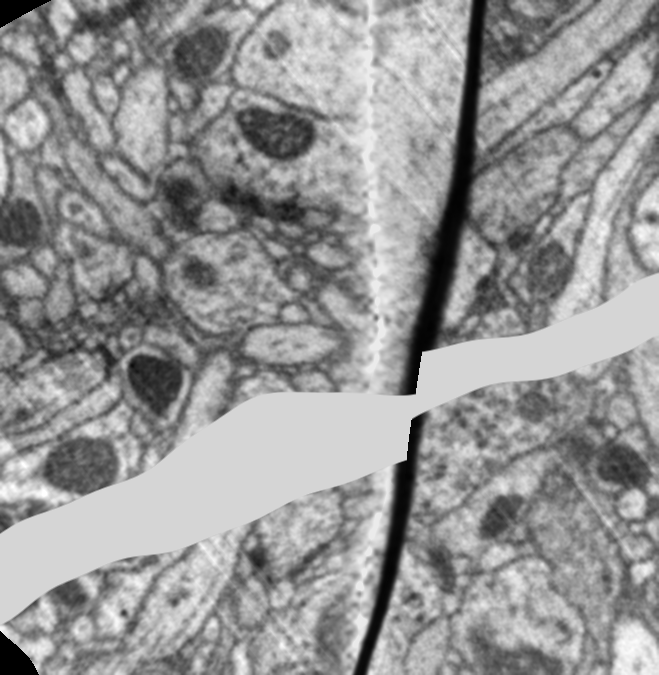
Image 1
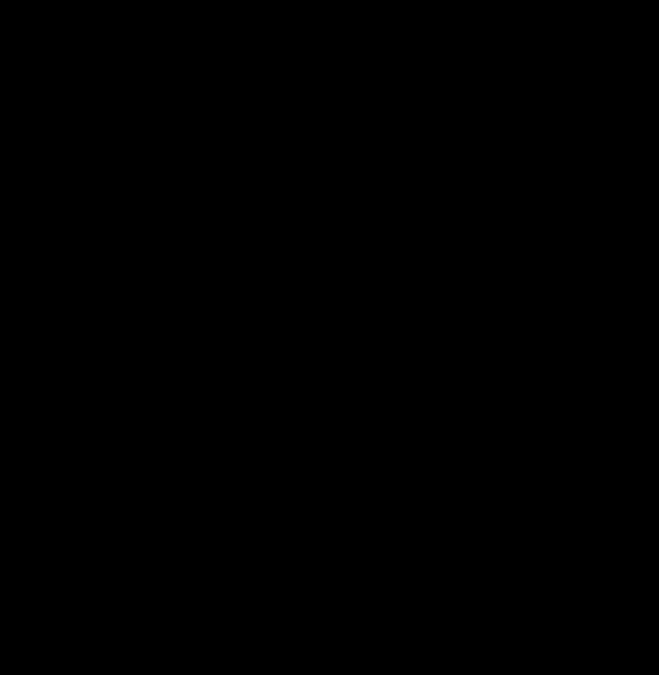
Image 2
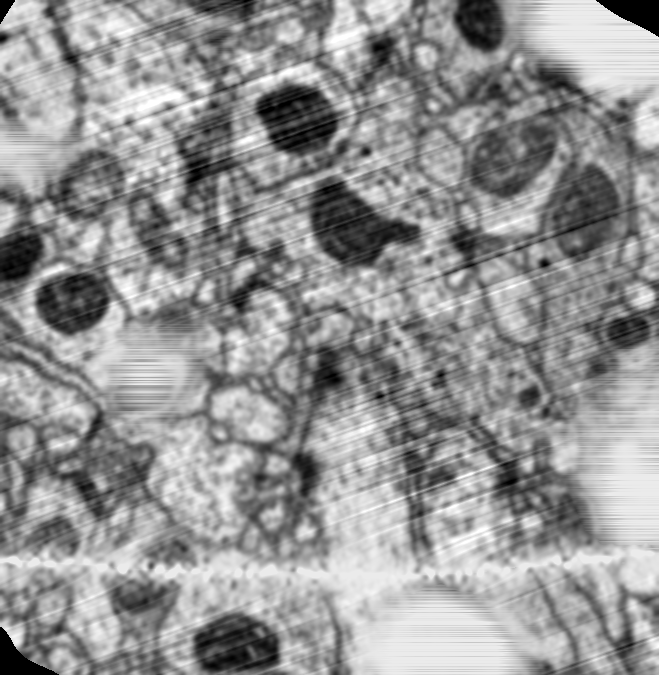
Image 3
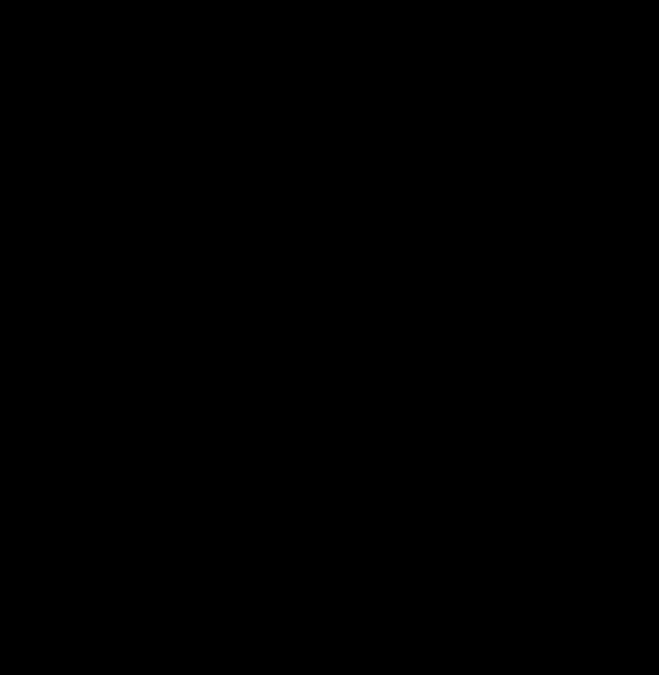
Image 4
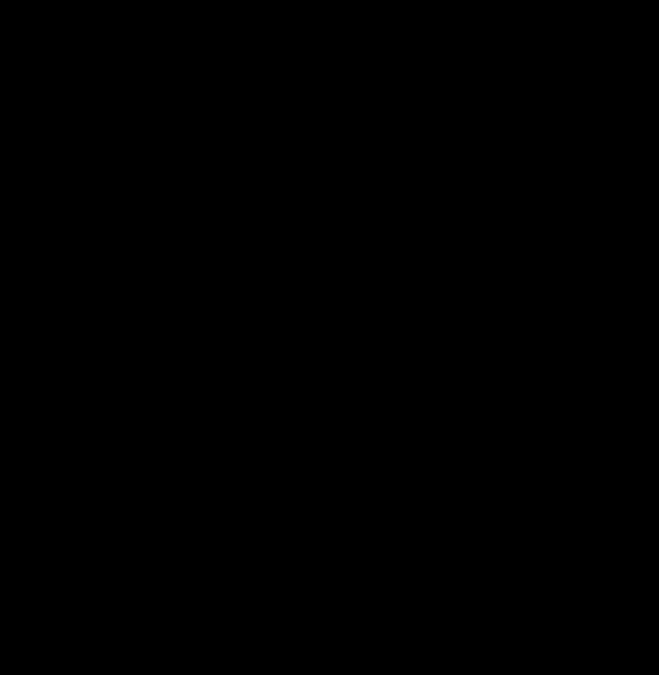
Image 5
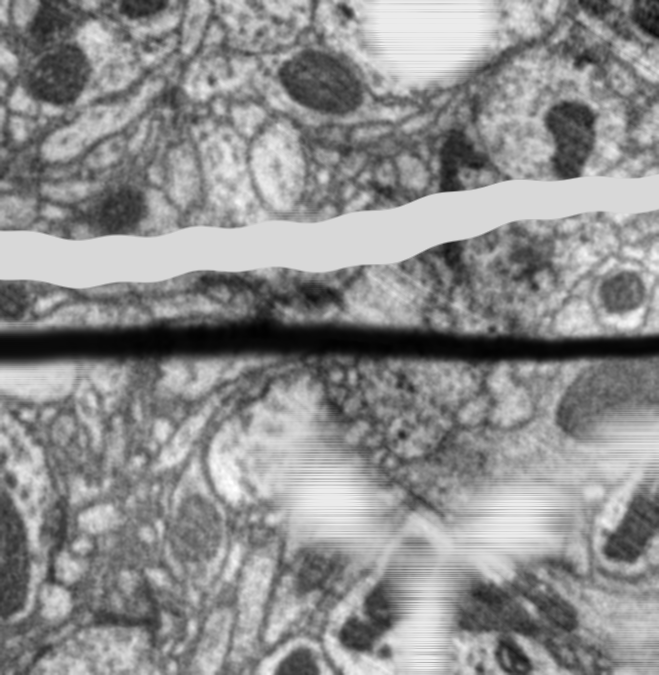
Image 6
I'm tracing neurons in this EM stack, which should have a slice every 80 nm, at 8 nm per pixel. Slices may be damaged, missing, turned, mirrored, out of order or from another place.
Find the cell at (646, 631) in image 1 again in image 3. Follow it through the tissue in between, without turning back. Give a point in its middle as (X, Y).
(655, 117)

